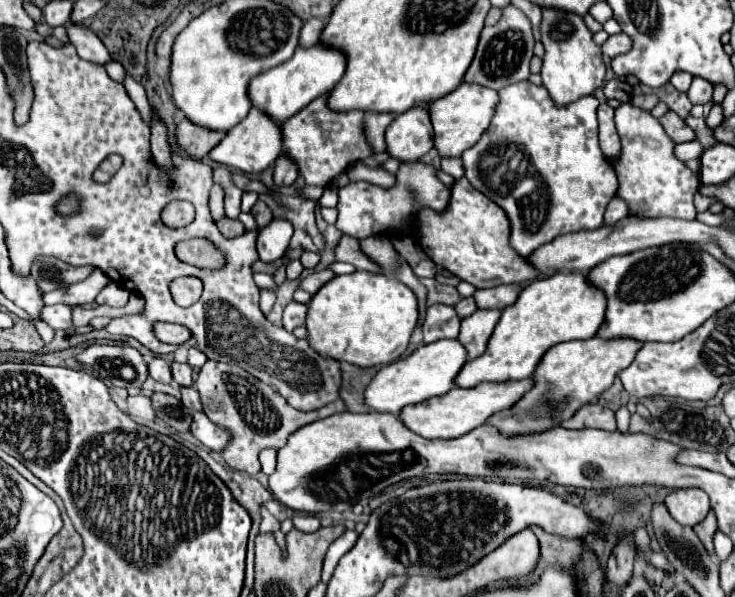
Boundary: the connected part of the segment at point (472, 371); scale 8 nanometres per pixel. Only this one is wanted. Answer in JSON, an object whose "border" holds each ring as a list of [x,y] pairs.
{"border":[[[553,275],[529,283],[519,299],[503,309],[503,315],[481,357],[471,359],[455,377],[455,387],[475,387],[479,383],[517,381],[533,375],[545,351],[563,341],[591,339],[605,319],[605,295],[591,287],[585,275]]]}

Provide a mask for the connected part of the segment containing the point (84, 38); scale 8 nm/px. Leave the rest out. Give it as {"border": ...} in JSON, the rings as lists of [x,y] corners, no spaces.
{"border":[[[69,23],[67,33],[69,33],[71,43],[77,49],[77,55],[83,57],[85,61],[91,61],[91,63],[97,63],[97,65],[107,65],[107,63],[113,61],[111,53],[103,45],[103,41],[93,31],[89,31],[87,27]]]}

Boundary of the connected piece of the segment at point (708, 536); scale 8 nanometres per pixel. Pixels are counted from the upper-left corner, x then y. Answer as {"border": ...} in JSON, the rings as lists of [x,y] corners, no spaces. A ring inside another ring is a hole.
{"border":[[[710,509],[709,513],[707,514],[707,517],[699,523],[699,525],[695,525],[693,527],[693,531],[697,533],[697,537],[701,539],[701,543],[705,545],[705,549],[713,555],[715,553],[714,551],[714,544],[713,544],[713,536],[715,534],[715,531],[717,531],[718,525],[717,520],[715,517],[715,513],[712,509]]]}

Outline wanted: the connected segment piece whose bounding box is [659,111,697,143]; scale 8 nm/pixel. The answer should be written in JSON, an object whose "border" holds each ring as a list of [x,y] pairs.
{"border":[[[667,111],[659,121],[661,121],[663,129],[667,131],[667,135],[673,141],[677,141],[677,143],[685,143],[685,141],[697,139],[697,133],[675,111]]]}

